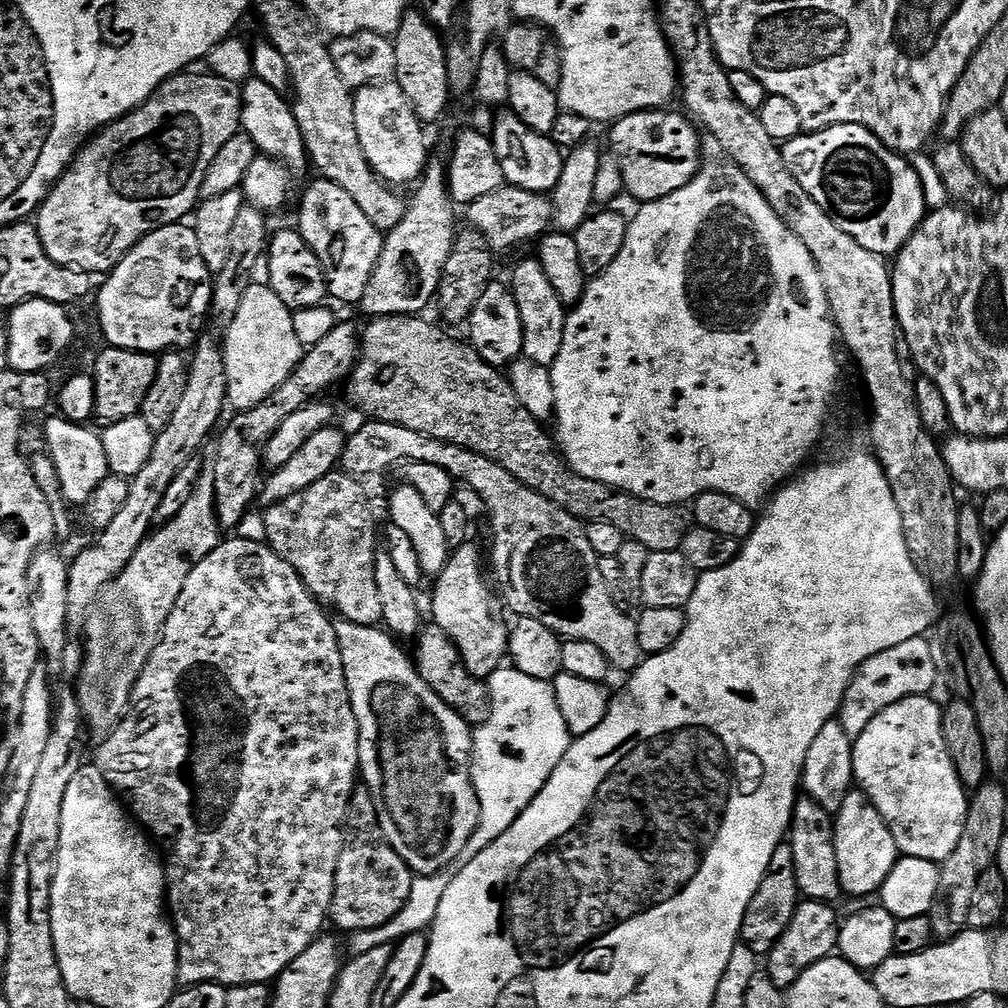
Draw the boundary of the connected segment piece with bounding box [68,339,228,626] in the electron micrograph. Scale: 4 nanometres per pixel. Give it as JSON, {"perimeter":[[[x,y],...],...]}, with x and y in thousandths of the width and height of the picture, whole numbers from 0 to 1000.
{"perimeter":[[[201,337],[193,342],[189,350],[185,387],[169,419],[161,428],[154,430],[155,438],[149,446],[149,454],[145,454],[145,462],[141,462],[141,466],[127,476],[129,490],[120,508],[113,518],[109,518],[109,522],[98,525],[96,532],[99,533],[88,544],[81,545],[75,557],[70,557],[67,565],[68,620],[82,620],[101,584],[125,563],[129,554],[133,554],[133,546],[137,546],[139,539],[152,527],[157,501],[165,491],[169,478],[173,478],[173,470],[177,470],[177,466],[181,466],[181,462],[195,451],[194,447],[201,442],[202,436],[219,420],[218,412],[224,406],[226,396],[222,346],[215,338],[213,341],[210,337]]]}

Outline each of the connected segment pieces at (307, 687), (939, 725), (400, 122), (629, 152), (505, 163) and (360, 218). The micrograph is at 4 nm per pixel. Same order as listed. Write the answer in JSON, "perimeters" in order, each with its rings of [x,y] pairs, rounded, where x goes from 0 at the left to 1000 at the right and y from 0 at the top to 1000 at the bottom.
{"perimeters":[[[[223,535],[188,565],[188,573],[185,573],[185,581],[181,581],[181,589],[177,589],[177,597],[173,597],[173,605],[169,605],[169,613],[159,626],[159,635],[131,685],[131,697],[123,713],[102,731],[103,739],[93,751],[95,761],[117,787],[126,805],[166,850],[163,858],[165,897],[179,934],[179,961],[175,963],[175,971],[183,978],[266,976],[289,960],[296,946],[313,934],[320,922],[317,920],[323,917],[329,903],[335,851],[343,832],[345,801],[349,786],[355,781],[355,712],[351,712],[351,700],[343,681],[332,618],[325,616],[326,608],[306,588],[292,562],[270,547],[265,539],[255,536]]],[[[924,689],[895,692],[895,696],[887,696],[887,700],[879,700],[879,704],[872,706],[863,716],[863,720],[859,720],[859,724],[855,724],[855,728],[848,731],[845,739],[846,768],[852,785],[857,786],[863,792],[863,796],[869,801],[871,808],[875,808],[883,827],[887,827],[890,846],[893,849],[902,849],[903,851],[919,851],[919,855],[927,855],[934,858],[938,851],[942,851],[942,847],[946,847],[946,839],[950,839],[950,831],[954,831],[954,819],[958,819],[958,808],[960,807],[962,790],[956,778],[950,772],[950,768],[946,764],[946,756],[940,747],[938,732],[937,731],[937,707],[934,699],[932,697],[929,699],[925,693]]],[[[391,81],[380,83],[366,83],[363,87],[352,88],[351,125],[355,129],[355,141],[359,141],[359,149],[367,161],[367,165],[377,175],[377,178],[386,185],[405,183],[416,180],[421,173],[421,167],[427,158],[425,143],[421,140],[422,124],[407,109],[407,101],[403,101],[403,93]]],[[[667,110],[626,111],[606,124],[605,154],[613,157],[620,191],[635,202],[669,192],[669,188],[685,182],[696,166],[696,135],[680,114]]],[[[507,109],[493,110],[491,115],[486,138],[498,165],[501,184],[527,190],[551,191],[554,177],[558,177],[561,156],[558,148],[541,132],[526,129],[526,125],[522,125],[522,121],[518,121],[518,117],[511,115]]],[[[320,177],[313,180],[302,190],[298,198],[298,222],[296,228],[302,239],[312,248],[325,281],[325,294],[337,302],[356,303],[367,281],[367,272],[375,264],[375,256],[381,247],[381,234],[359,212],[359,207],[331,181]]]]}

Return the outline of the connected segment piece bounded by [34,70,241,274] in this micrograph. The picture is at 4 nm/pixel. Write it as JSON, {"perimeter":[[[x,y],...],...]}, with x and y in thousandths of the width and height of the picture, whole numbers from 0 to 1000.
{"perimeter":[[[184,69],[174,75],[170,75],[168,79],[163,79],[155,86],[153,93],[149,93],[149,97],[136,105],[132,111],[126,111],[124,115],[119,115],[113,122],[106,123],[99,128],[75,152],[75,156],[64,167],[59,179],[49,187],[47,194],[44,195],[38,209],[35,211],[34,221],[36,231],[46,248],[46,252],[58,264],[72,266],[75,270],[88,272],[96,272],[95,270],[110,271],[111,267],[117,264],[119,257],[127,250],[130,250],[133,243],[145,231],[157,228],[161,224],[180,221],[184,216],[189,215],[193,211],[200,197],[198,193],[200,177],[204,177],[204,169],[208,169],[208,161],[212,161],[212,157],[216,157],[216,149],[220,149],[220,145],[224,145],[224,141],[228,141],[228,137],[232,137],[239,130],[238,87],[232,81],[224,81],[224,77],[216,77],[209,73],[203,73],[201,70],[199,70],[200,72],[194,70]]]}

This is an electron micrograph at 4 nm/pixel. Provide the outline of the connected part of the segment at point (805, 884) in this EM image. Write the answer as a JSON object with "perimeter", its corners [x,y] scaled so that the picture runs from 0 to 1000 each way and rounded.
{"perimeter":[[[803,792],[791,793],[790,803],[786,805],[784,836],[795,890],[818,895],[834,892],[831,847],[827,847],[827,813],[822,806]]]}

